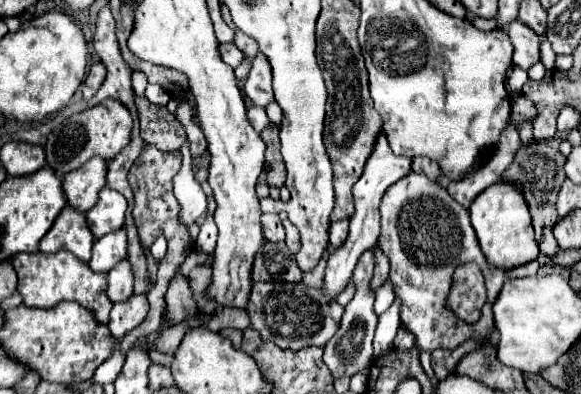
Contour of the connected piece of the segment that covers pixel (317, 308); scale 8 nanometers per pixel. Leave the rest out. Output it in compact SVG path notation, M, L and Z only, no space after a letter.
M252 283L246 311L262 339L294 351L300 349L300 345L324 345L336 333L344 307L304 283Z

